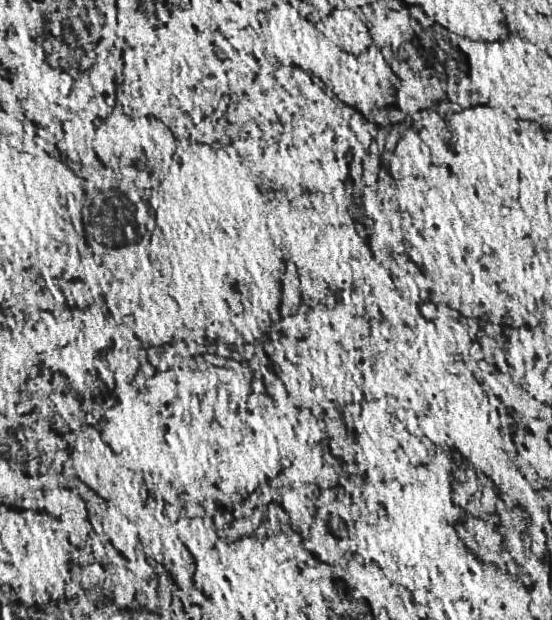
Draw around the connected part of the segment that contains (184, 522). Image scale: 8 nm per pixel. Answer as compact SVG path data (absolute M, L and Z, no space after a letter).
M191 516L191 518L181 518L177 524L175 524L179 536L185 540L187 548L199 556L203 554L205 550L211 550L211 546L215 544L217 540L217 534L215 534L215 526L211 522L211 518L207 516Z

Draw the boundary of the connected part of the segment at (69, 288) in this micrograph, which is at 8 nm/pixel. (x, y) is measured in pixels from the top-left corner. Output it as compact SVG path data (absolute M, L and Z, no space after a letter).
M79 280L65 282L63 284L63 294L67 298L67 304L73 306L73 308L85 308L93 300L91 290L83 282L79 282Z

